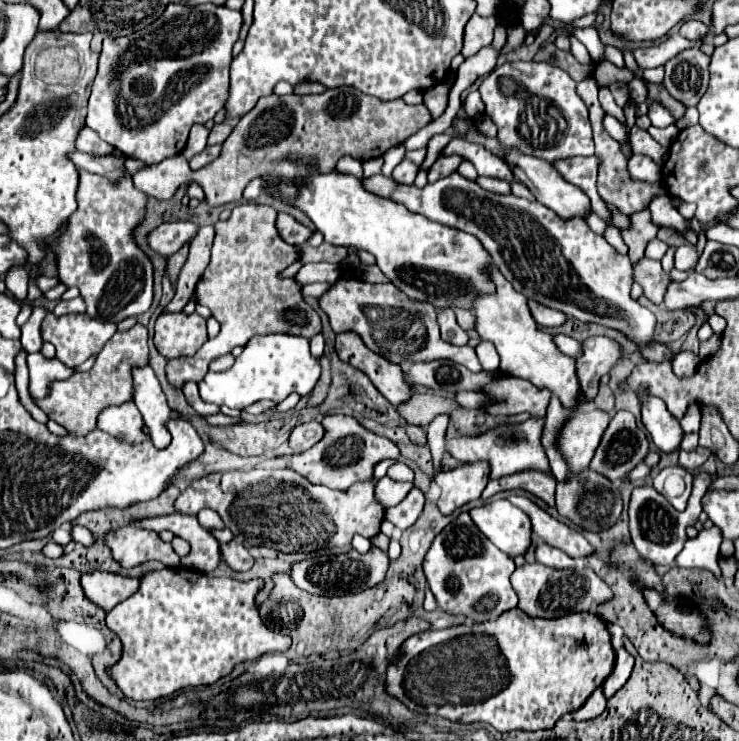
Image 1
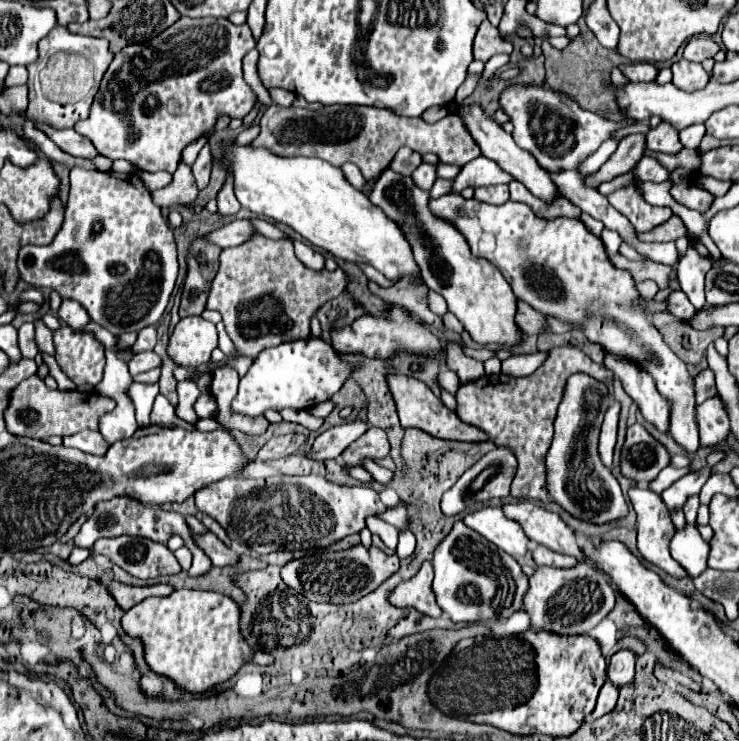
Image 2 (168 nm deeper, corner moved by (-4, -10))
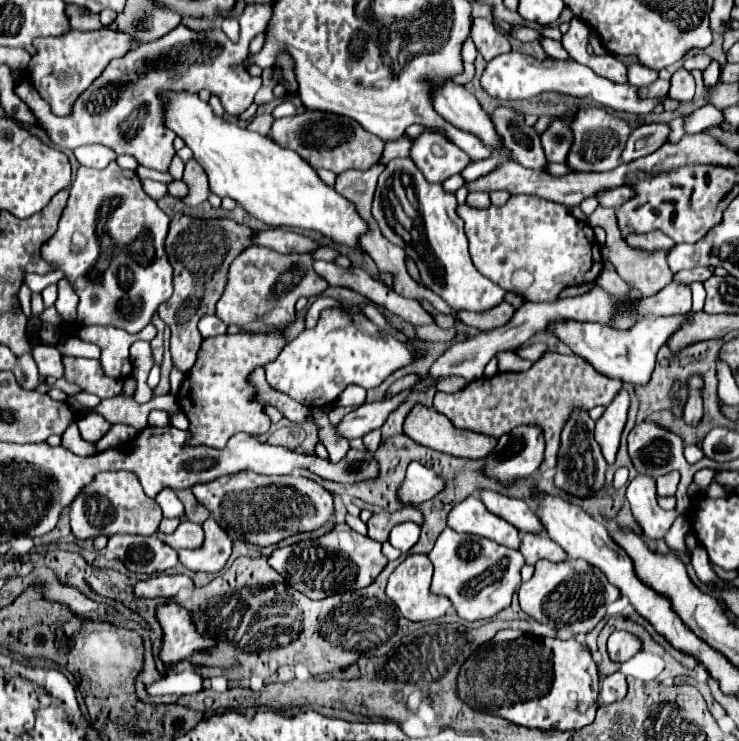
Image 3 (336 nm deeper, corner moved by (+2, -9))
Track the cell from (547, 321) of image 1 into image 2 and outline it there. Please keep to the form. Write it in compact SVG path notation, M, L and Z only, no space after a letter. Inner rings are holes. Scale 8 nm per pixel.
M521 300L517 302L517 316L515 316L515 324L517 328L525 334L525 336L531 336L531 334L541 334L545 332L547 328L547 322L545 322L545 316L535 312L531 306L523 304Z

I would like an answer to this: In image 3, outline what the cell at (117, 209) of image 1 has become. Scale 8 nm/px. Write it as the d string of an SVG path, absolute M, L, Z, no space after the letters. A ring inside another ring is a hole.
M115 161L105 169L79 167L71 183L71 195L57 231L43 243L41 257L55 269L63 271L75 293L79 295L77 323L79 325L113 325L129 333L141 331L151 323L157 307L173 293L173 267L165 253L165 237L169 217L141 189L135 171L121 169Z

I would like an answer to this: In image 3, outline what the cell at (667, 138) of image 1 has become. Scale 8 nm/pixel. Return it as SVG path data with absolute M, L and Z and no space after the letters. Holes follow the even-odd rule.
M671 119L667 125L669 125L667 141L669 141L669 143L679 143L681 137L685 135L685 133L683 133L683 127L681 127L681 119Z

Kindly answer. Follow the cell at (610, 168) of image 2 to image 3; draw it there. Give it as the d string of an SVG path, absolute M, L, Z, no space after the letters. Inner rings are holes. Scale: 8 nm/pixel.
M663 123L639 125L637 129L633 129L633 133L629 135L629 139L623 147L621 163L629 163L633 159L653 153L657 147L661 147L661 143L665 143L667 133L669 133L669 127Z

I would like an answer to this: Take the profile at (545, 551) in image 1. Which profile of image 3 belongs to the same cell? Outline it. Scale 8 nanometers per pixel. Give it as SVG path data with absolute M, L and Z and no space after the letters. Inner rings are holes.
M525 533L523 539L521 539L519 551L525 557L527 565L535 565L539 559L547 559L547 561L553 561L553 563L567 559L567 553L555 541L551 541L547 533L543 533L543 535Z

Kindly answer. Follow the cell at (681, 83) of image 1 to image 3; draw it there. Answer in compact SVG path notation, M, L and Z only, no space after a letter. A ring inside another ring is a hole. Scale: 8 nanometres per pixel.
M679 67L671 77L669 97L681 101L681 99L693 99L693 95L695 95L695 79L685 67Z

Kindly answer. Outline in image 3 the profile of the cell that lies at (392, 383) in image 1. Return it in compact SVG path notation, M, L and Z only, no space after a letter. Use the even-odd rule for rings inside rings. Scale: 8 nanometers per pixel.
M417 403L409 411L409 415L403 423L403 433L409 435L411 439L415 439L417 443L421 443L425 447L431 447L435 451L443 451L443 453L449 453L449 455L455 455L455 457L469 457L469 459L483 459L497 445L495 437L481 435L481 433L467 431L467 429L457 429L457 427L453 427L453 423L445 415L437 413L433 407L421 405L421 403Z

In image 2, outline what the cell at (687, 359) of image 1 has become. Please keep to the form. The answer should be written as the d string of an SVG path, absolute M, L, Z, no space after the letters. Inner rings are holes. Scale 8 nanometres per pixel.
M707 368L703 372L699 372L699 376L695 378L695 396L697 396L697 404L705 402L707 398L719 396L717 388L715 388L715 378L713 372Z

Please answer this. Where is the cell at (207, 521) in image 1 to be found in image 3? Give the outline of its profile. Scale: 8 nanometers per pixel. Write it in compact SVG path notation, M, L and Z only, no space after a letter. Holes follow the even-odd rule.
M211 517L203 523L203 531L205 531L203 547L179 550L179 563L191 571L219 571L227 563L233 543Z

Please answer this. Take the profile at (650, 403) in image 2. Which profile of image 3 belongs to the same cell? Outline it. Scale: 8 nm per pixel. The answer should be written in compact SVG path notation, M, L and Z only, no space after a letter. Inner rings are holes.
M689 313L673 315L673 317L645 317L645 319L639 319L627 331L613 329L601 323L567 321L567 323L553 323L549 331L555 333L561 341L565 341L575 355L587 359L599 373L639 387L649 383L659 347L673 335L673 331L681 329L681 325L687 321L689 321Z

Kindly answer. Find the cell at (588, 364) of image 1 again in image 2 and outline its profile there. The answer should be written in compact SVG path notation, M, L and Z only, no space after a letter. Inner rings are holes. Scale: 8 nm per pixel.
M569 376L555 418L555 438L547 454L547 488L549 496L569 514L585 522L611 522L627 516L627 502L617 478L599 460L599 430L609 406L609 390L603 382L585 376Z

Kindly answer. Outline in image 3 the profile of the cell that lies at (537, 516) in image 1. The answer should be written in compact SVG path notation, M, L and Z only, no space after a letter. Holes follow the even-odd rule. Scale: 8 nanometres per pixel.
M481 491L481 501L485 507L493 513L499 515L501 519L509 521L523 533L535 533L539 535L543 531L541 519L535 515L535 511L521 499L511 499L505 497L497 491Z

